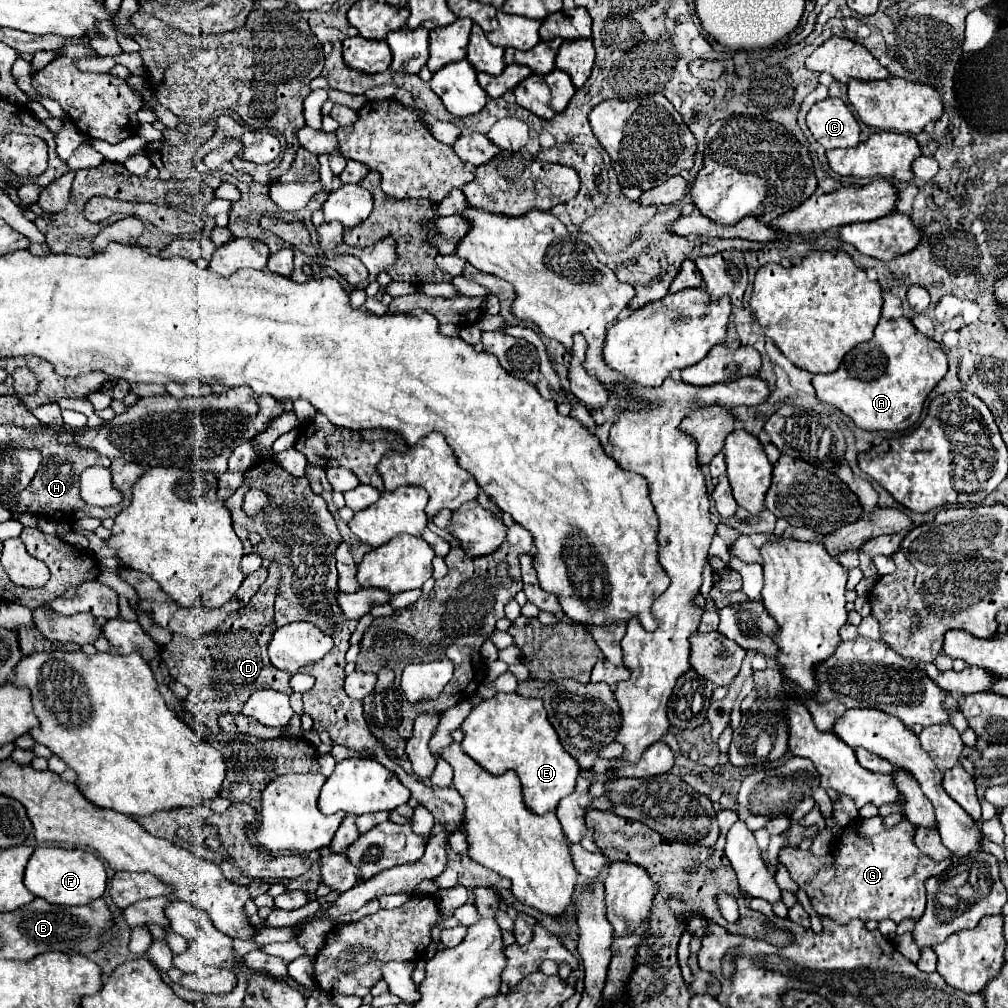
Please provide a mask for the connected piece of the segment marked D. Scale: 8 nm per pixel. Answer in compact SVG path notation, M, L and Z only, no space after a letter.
M271 562L267 580L261 584L247 606L231 612L221 626L217 626L203 638L191 640L187 636L173 634L173 640L163 646L161 658L169 666L171 676L189 688L189 696L185 698L187 710L205 726L209 726L213 734L219 734L217 716L223 712L239 714L243 704L255 690L273 688L283 694L293 694L293 688L289 684L291 676L275 670L267 656L269 638L277 628L273 620L273 604L277 598L279 580L279 566Z

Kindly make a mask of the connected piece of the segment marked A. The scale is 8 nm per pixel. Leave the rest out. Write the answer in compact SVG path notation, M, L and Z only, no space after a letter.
M881 318L875 336L855 346L831 374L815 374L817 398L847 414L861 430L903 432L917 424L929 392L947 372L947 356L939 344L921 334L909 318Z

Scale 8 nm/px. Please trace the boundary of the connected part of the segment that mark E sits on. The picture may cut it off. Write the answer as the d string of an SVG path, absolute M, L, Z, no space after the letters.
M497 692L493 698L483 700L479 706L475 706L471 710L471 714L465 718L465 722L461 724L463 730L463 740L461 740L461 748L465 754L469 754L479 766L483 766L487 772L491 774L501 774L505 770L515 770L521 784L523 784L523 798L525 804L537 812L537 814L545 814L549 810L555 810L559 800L565 798L567 794L571 794L571 790L575 788L575 778L579 774L579 764L571 758L571 754L567 754L559 742L559 736L555 734L551 722L547 720L547 712L543 706L543 700L539 698L523 698L517 692L513 694L505 694L505 692Z

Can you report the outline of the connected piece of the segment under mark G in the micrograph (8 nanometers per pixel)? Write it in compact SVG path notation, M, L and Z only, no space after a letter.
M881 816L859 818L853 834L841 834L835 848L827 856L815 856L809 850L801 850L797 844L785 844L779 852L779 860L789 870L799 888L807 892L813 908L821 916L831 916L839 924L851 918L883 920L891 918L901 922L905 918L919 920L925 910L925 880L941 874L951 866L951 858L935 862L923 854L915 842L915 826L903 816L903 820L891 828L885 828Z

